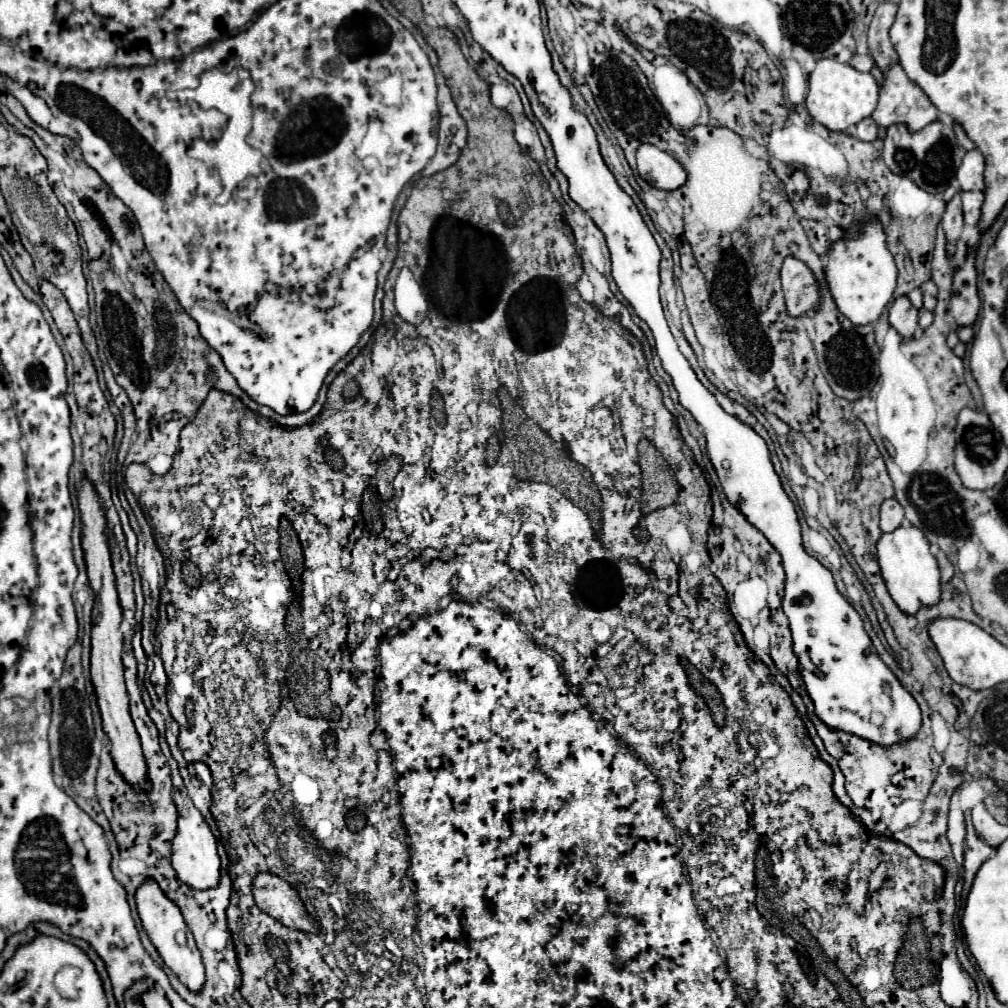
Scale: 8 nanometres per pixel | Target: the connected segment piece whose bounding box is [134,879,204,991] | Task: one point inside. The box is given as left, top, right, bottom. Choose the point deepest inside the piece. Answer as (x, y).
(161, 918)

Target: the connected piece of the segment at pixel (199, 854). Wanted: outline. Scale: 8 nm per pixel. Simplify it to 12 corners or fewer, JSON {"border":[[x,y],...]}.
{"border":[[174,801],[172,867],[194,889],[218,885],[216,839],[190,801]]}

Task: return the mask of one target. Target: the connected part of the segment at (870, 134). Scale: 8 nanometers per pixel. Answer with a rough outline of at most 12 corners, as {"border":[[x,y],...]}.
{"border":[[872,117],[856,125],[856,137],[860,141],[874,141],[878,125]]}

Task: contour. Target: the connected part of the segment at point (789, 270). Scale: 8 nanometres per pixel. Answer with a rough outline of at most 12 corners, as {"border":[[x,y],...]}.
{"border":[[796,257],[782,265],[782,291],[792,317],[812,313],[820,291]]}

